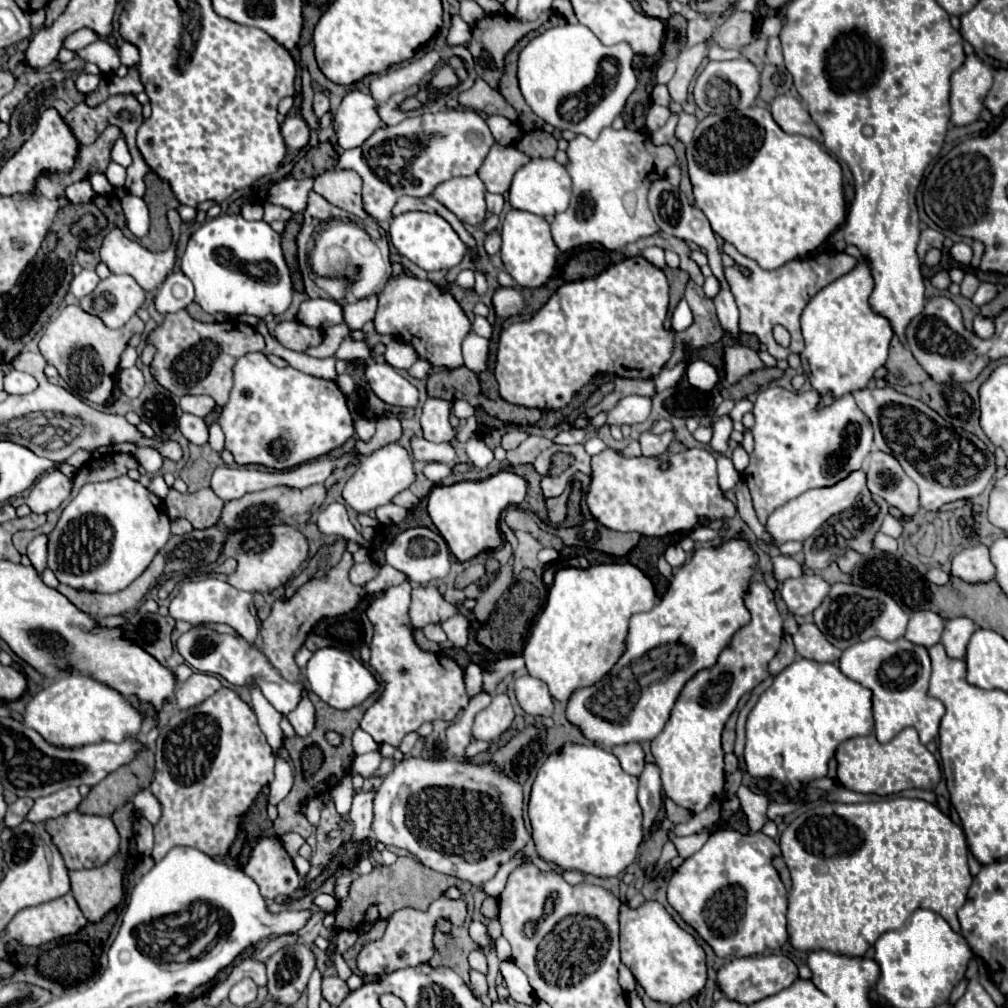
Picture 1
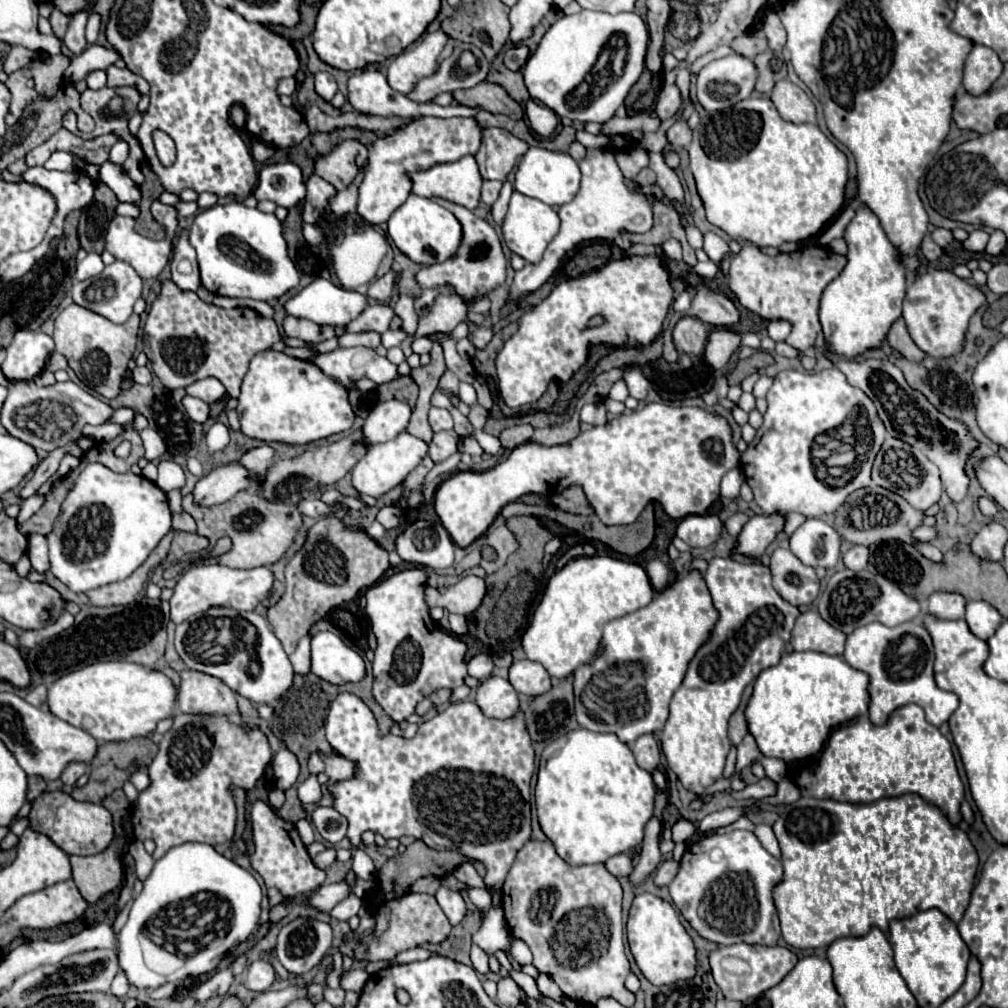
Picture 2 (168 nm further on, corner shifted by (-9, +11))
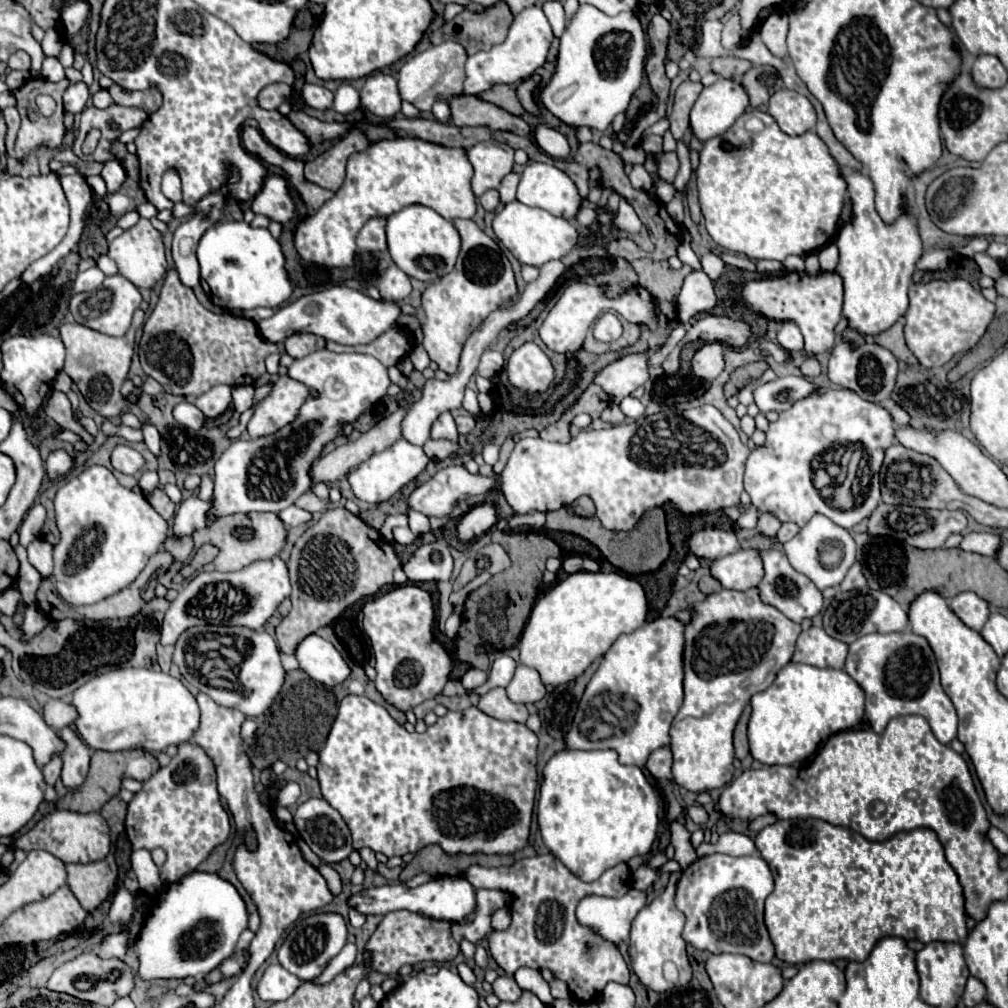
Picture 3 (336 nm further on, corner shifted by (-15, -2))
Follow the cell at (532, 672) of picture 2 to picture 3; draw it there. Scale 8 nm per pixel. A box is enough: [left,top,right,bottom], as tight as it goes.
[507,664,547,704]

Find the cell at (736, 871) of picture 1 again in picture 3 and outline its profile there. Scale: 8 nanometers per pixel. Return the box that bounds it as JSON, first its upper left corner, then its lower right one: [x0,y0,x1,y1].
[675,854,775,962]

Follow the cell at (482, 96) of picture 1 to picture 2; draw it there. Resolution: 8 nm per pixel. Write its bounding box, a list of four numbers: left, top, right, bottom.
[453,81,525,119]

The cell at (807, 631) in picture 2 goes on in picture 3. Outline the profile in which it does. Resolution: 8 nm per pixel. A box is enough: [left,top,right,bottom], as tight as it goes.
[793,626,847,668]

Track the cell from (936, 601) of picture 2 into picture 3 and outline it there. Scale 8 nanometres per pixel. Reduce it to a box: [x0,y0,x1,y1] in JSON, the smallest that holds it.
[949,592,989,630]

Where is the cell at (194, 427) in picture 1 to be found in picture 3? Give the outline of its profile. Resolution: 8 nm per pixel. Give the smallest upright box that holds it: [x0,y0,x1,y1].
[173,402,205,430]

